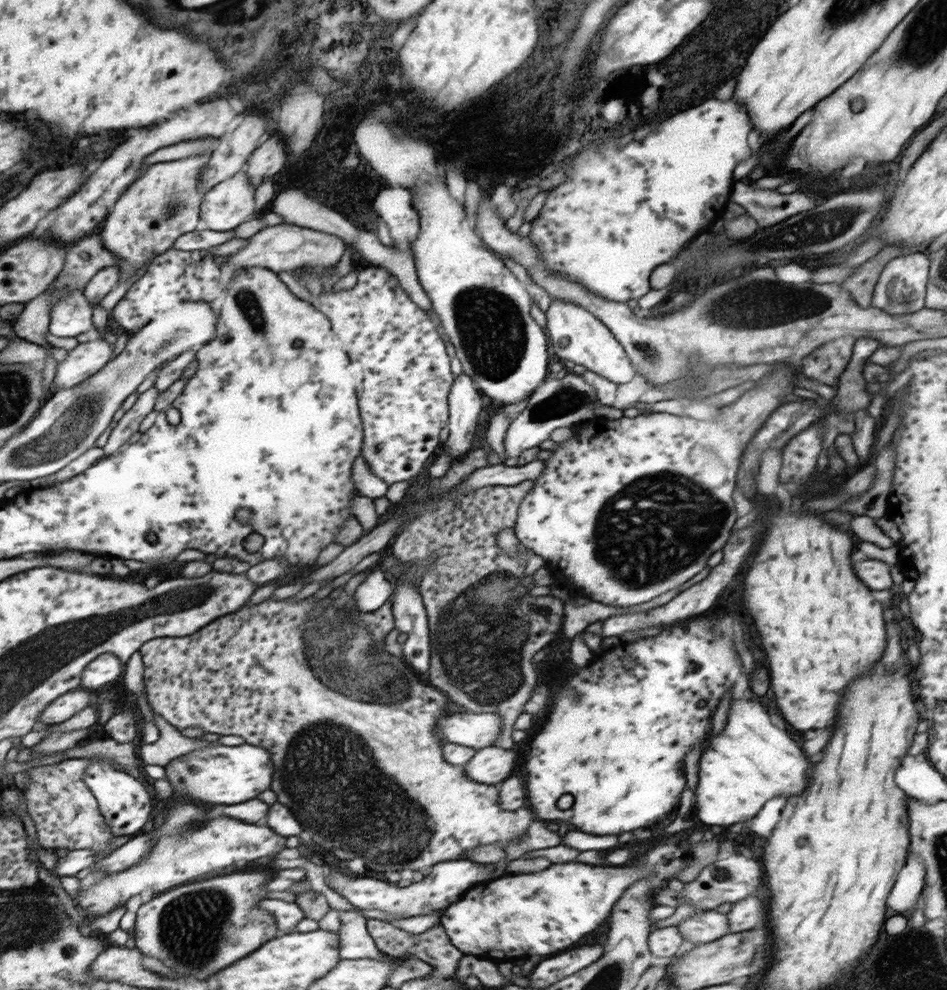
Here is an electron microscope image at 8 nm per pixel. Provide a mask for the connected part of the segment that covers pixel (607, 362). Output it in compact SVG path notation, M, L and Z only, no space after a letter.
M551 300L549 308L544 313L545 330L552 341L557 361L569 360L573 364L579 364L587 371L595 372L616 385L625 384L627 380L633 378L635 372L629 360L625 358L624 347L600 319L591 316L591 313L581 306L563 300Z

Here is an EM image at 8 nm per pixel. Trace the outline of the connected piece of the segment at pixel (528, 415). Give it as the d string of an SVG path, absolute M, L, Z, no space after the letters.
M569 372L561 379L550 378L549 382L531 392L525 408L509 423L502 440L505 456L517 458L521 451L535 448L547 440L555 428L565 426L571 429L588 421L594 416L596 403L595 390L585 382L582 375Z

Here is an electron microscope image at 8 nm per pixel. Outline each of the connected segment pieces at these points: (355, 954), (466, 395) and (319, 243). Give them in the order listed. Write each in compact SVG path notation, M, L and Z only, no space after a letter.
M359 909L343 910L341 912L343 926L340 928L339 958L343 960L373 958L373 960L389 964L389 968L396 968L399 961L388 957L375 946L373 939L367 932L366 920L359 913Z
M461 373L453 378L448 393L449 424L443 439L451 461L463 458L474 448L477 417L481 412L480 395L466 374Z
M283 222L261 230L259 234L248 239L247 244L238 253L228 256L226 262L221 263L220 280L228 284L235 270L253 266L269 268L276 273L293 272L305 266L335 268L345 254L347 254L347 243L340 236Z

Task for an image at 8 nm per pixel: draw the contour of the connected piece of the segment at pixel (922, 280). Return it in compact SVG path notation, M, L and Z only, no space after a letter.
M923 252L909 253L894 257L882 268L873 288L871 306L879 308L890 315L911 315L923 308L925 284L928 281L929 259Z

